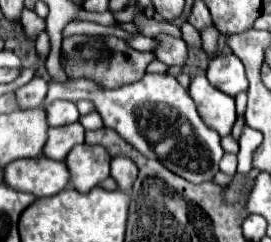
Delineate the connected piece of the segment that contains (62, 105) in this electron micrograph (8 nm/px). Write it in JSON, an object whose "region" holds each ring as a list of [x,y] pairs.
{"region":[[[53,100],[49,106],[45,106],[45,112],[49,126],[65,126],[79,120],[79,110],[69,100]]]}

